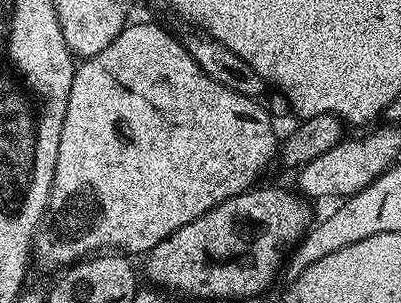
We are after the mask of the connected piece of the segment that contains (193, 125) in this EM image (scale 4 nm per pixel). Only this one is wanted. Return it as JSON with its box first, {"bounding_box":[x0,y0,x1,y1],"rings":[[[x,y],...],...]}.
{"bounding_box":[33,23,277,268],"rings":[[[128,23],[126,28],[121,30],[121,34],[117,34],[117,38],[113,42],[109,42],[109,46],[105,46],[105,50],[101,50],[101,54],[86,57],[76,67],[75,77],[73,78],[73,86],[69,86],[69,106],[65,106],[65,122],[61,126],[61,142],[57,146],[57,166],[53,170],[53,186],[49,190],[49,202],[47,209],[43,211],[43,220],[39,224],[39,229],[35,231],[35,239],[33,241],[33,260],[39,263],[43,268],[59,268],[79,263],[80,260],[86,260],[96,254],[102,253],[104,250],[118,250],[123,254],[132,254],[131,252],[140,252],[146,254],[152,248],[156,248],[169,234],[173,234],[177,230],[181,230],[181,226],[189,226],[197,218],[201,218],[209,210],[213,210],[221,202],[225,202],[231,196],[236,196],[249,188],[256,187],[259,175],[270,166],[271,160],[277,156],[277,136],[275,140],[275,132],[271,129],[271,116],[265,109],[259,105],[258,99],[250,96],[242,96],[233,90],[229,90],[229,86],[221,86],[221,82],[213,82],[213,78],[209,78],[209,74],[205,74],[205,70],[201,70],[201,66],[197,66],[197,62],[189,54],[189,50],[184,46],[182,39],[171,32],[166,32],[159,24],[135,24]]]}

